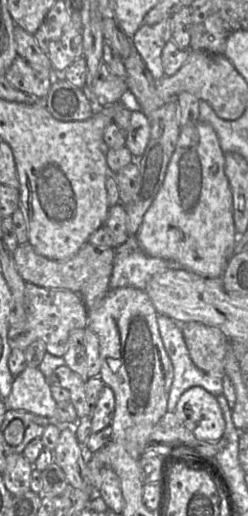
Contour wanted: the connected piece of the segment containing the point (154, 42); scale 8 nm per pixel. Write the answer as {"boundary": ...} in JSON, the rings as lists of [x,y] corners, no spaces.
{"boundary":[[[165,19],[154,25],[143,24],[131,38],[132,46],[142,58],[153,80],[164,77],[162,51],[172,38],[172,21]]]}

